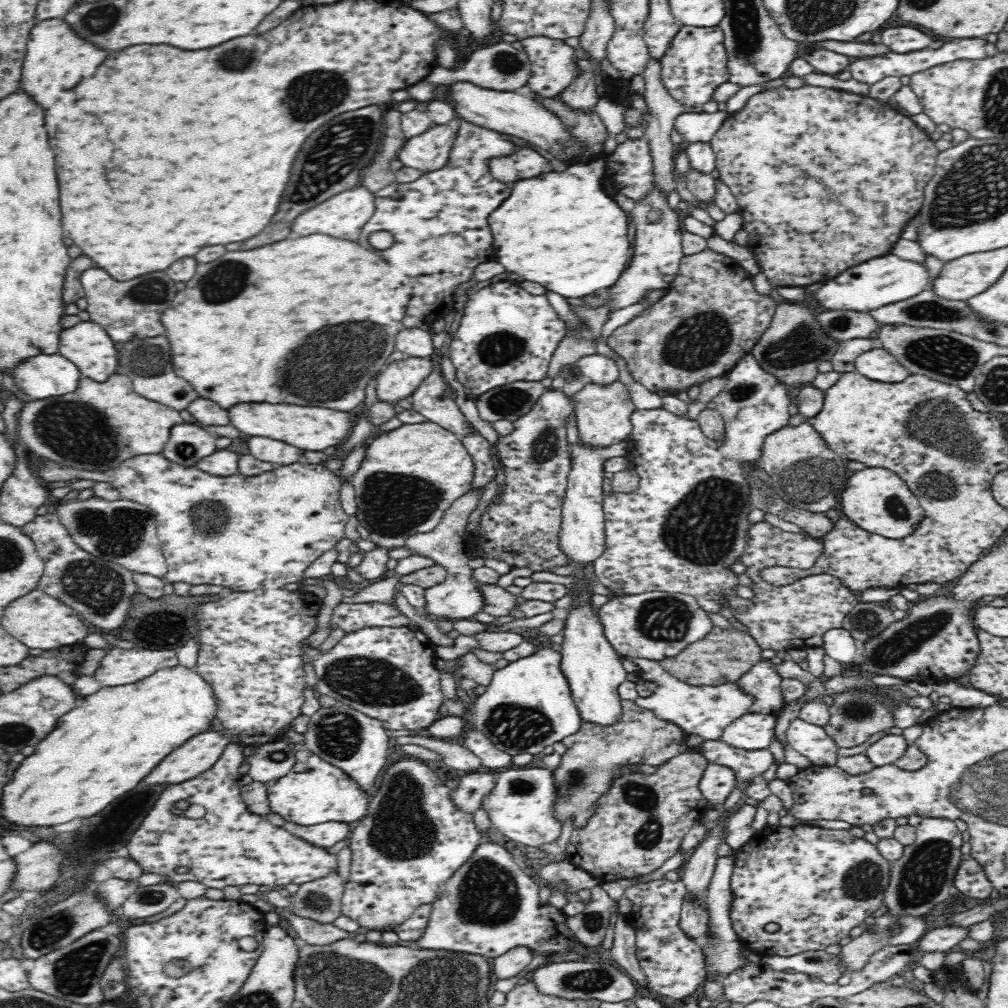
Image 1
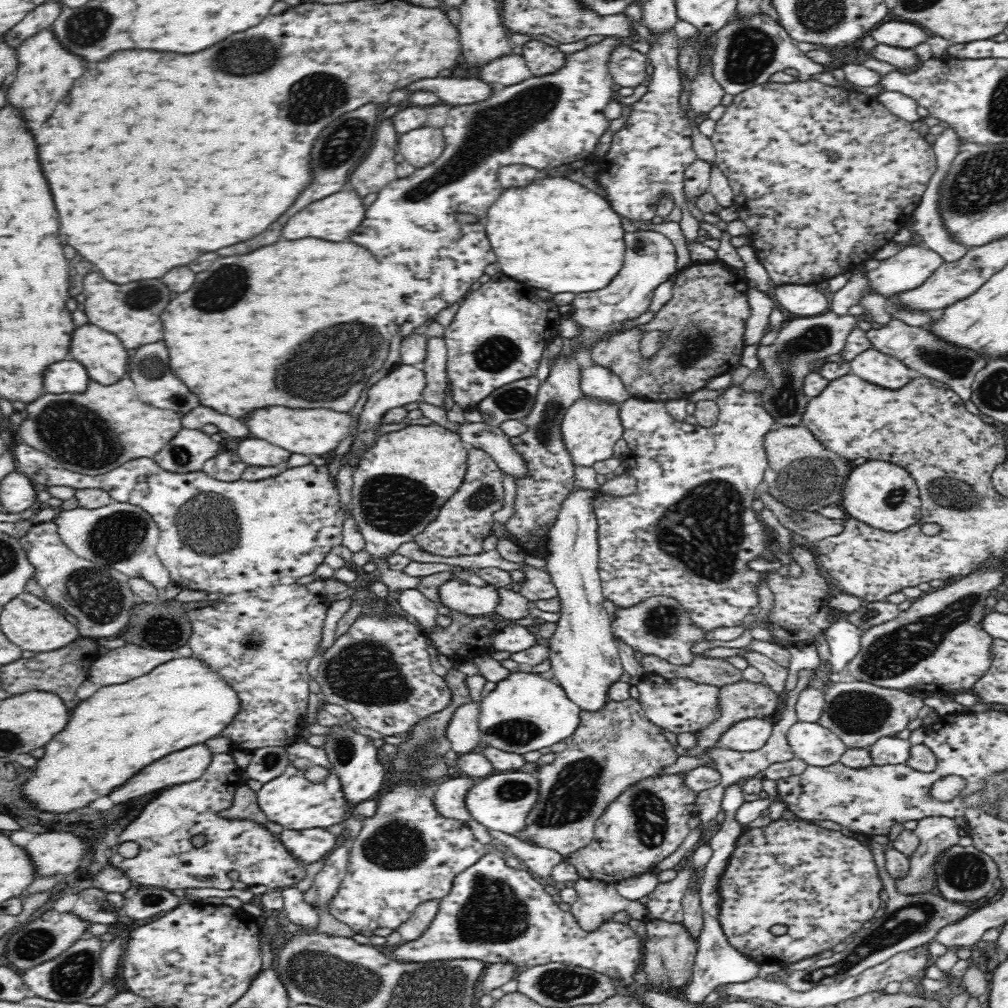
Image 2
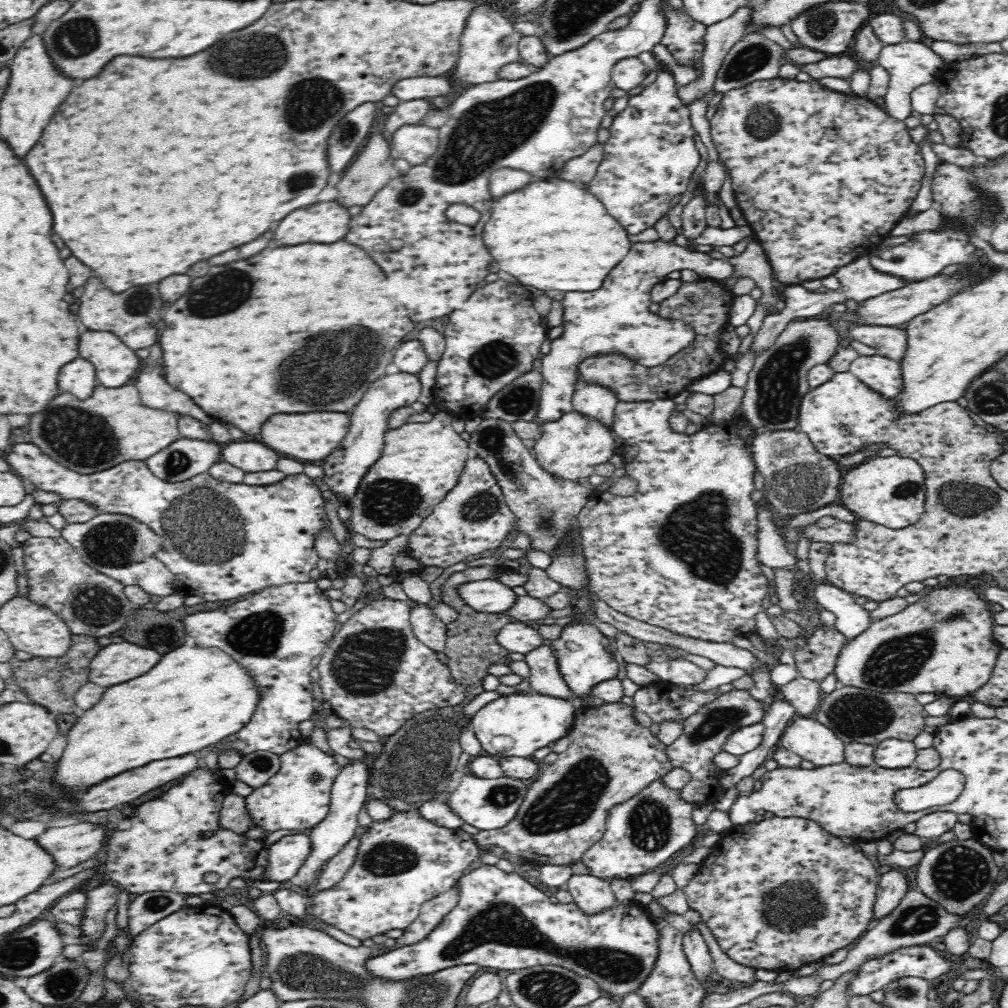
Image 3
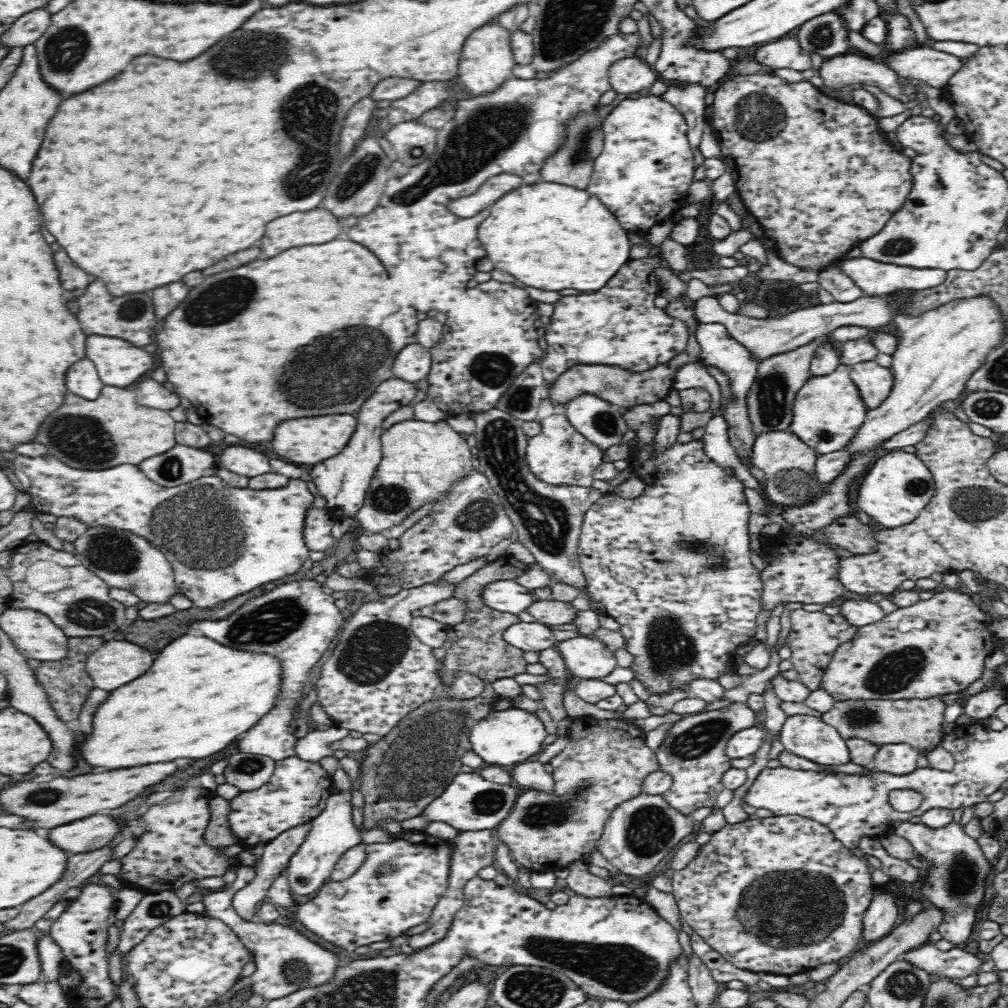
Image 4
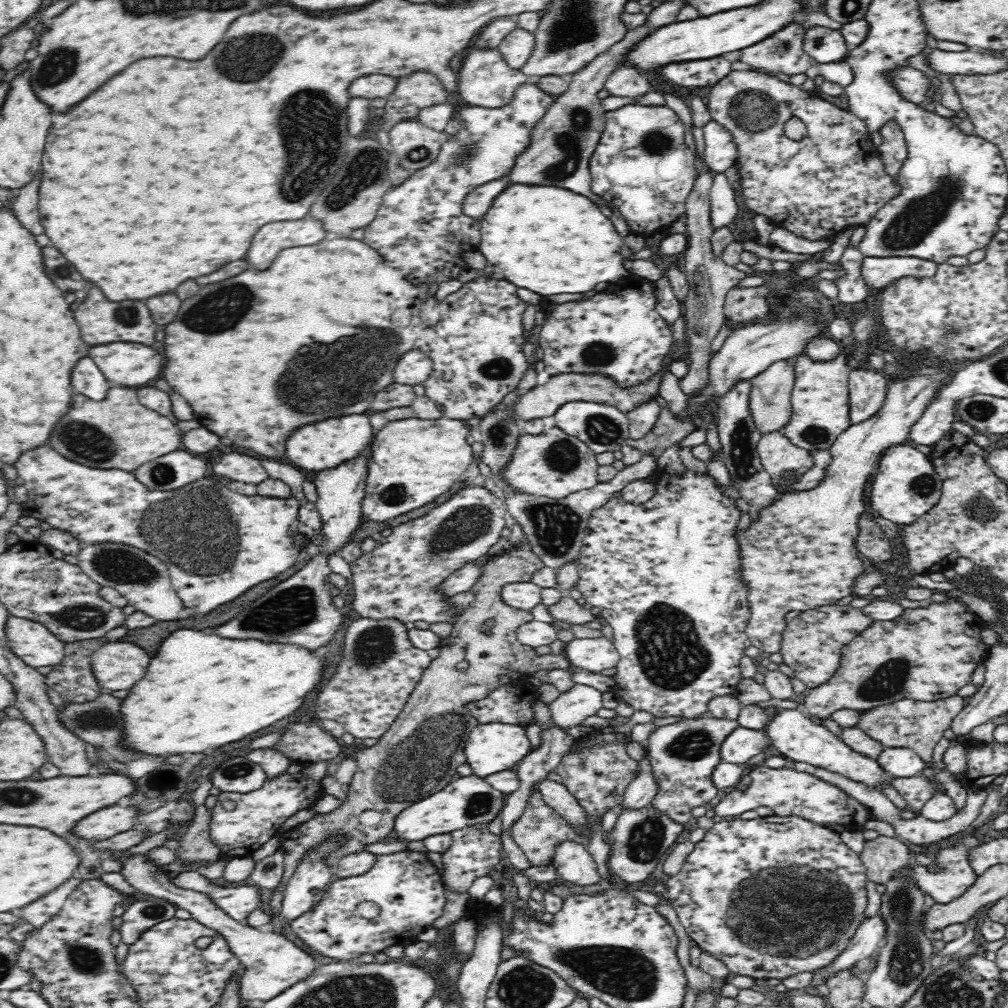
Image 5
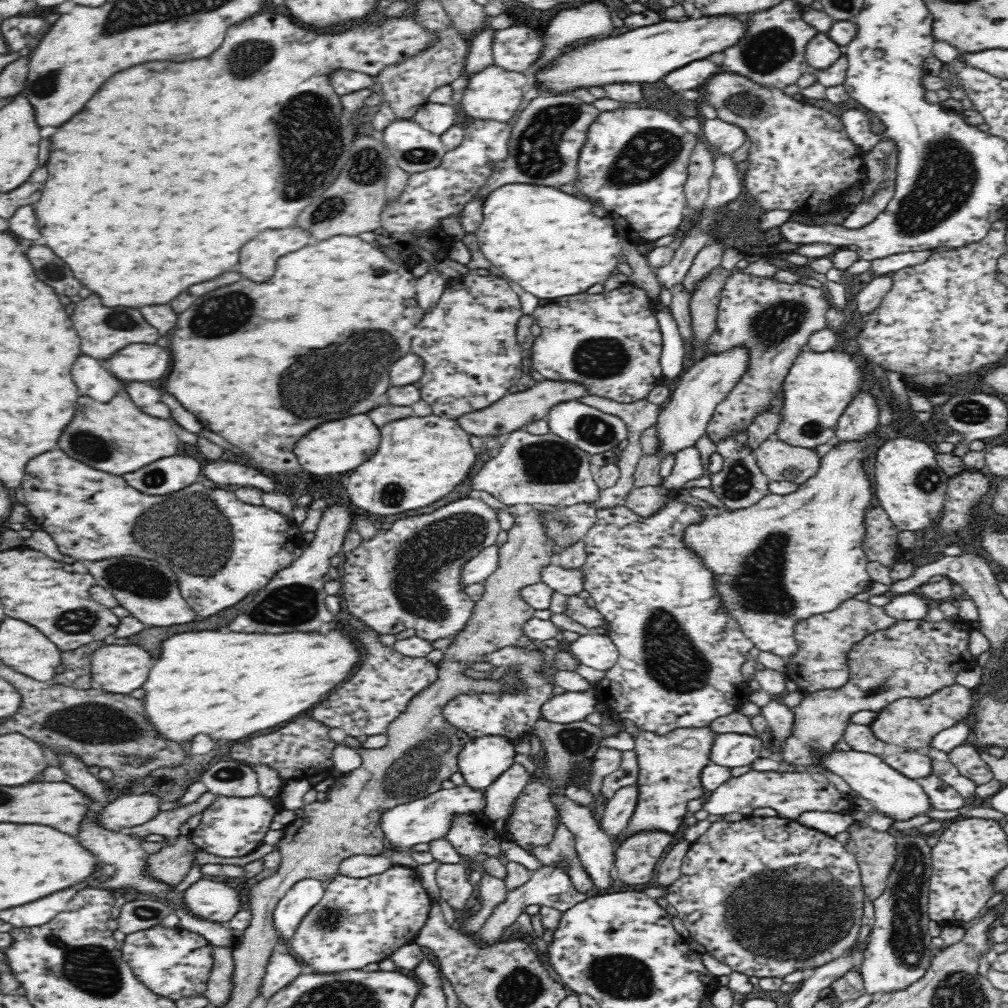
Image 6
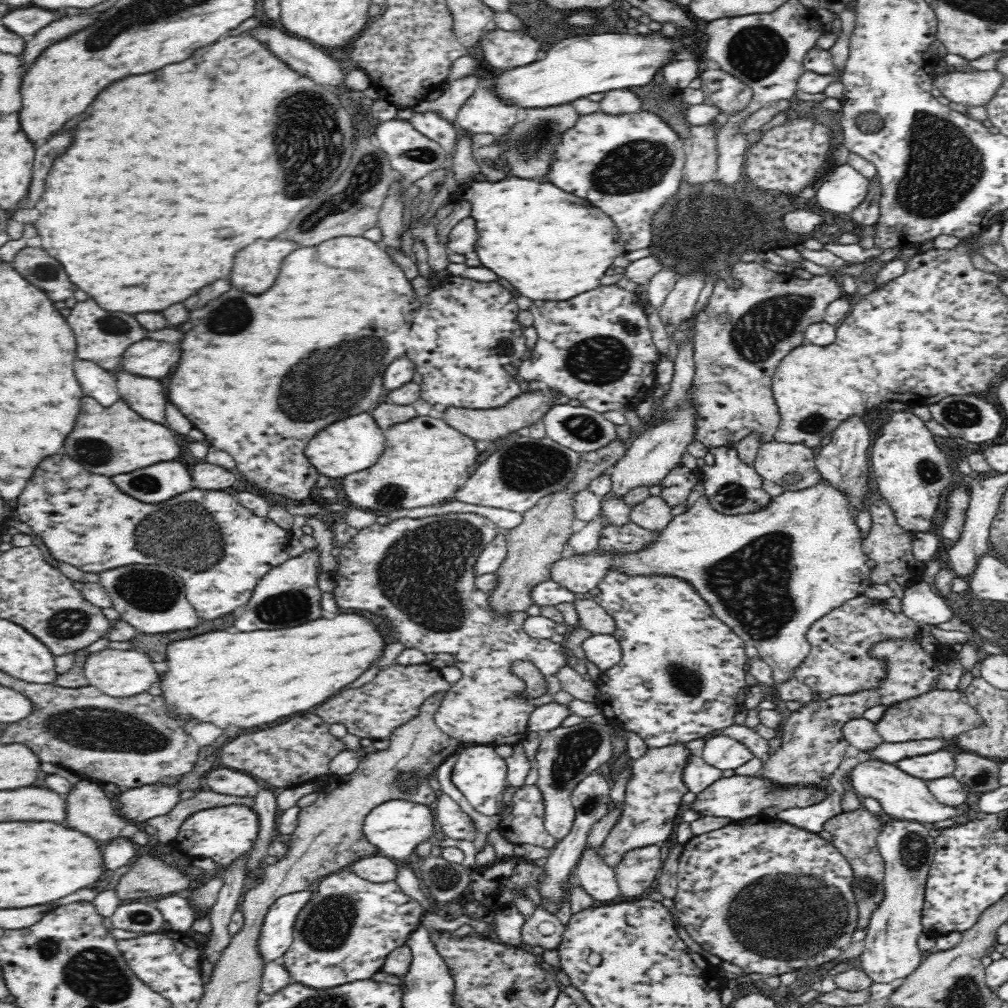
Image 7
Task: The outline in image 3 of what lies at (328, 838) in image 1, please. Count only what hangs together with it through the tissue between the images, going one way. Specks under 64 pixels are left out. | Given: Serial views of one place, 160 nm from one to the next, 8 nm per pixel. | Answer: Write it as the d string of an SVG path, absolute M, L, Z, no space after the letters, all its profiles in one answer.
M304 834L282 836L270 845L267 868L269 880L283 884L290 880L306 862L307 856L312 854L312 846L310 836Z

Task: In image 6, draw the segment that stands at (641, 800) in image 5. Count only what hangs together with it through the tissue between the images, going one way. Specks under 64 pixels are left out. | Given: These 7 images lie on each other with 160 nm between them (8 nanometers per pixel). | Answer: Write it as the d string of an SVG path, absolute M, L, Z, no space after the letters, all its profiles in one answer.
M638 784L617 790L614 796L606 801L606 808L599 825L601 829L610 837L621 836L634 814L638 799Z

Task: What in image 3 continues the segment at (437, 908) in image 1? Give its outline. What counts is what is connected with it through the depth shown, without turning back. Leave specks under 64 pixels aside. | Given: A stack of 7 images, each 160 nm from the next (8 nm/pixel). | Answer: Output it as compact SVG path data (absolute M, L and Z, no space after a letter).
M480 864L470 872L464 872L456 887L458 904L442 918L442 922L416 944L392 948L387 953L370 957L366 961L366 968L371 974L382 976L382 979L388 981L404 981L414 979L415 976L430 975L458 964L478 964L480 967L490 966L515 971L556 964L582 976L590 976L600 989L610 994L624 996L637 992L654 968L660 935L643 903L633 900L623 907L617 905L593 915L586 915L578 911L574 902L552 903L552 898L527 881L524 875L520 876L514 871L506 873L496 864Z

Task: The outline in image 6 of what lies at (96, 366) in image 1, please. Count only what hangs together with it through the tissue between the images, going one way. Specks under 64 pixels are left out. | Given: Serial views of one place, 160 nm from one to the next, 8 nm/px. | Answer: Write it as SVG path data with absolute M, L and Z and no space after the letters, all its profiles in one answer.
M130 344L108 360L108 368L126 382L152 382L166 376L170 352L156 344Z

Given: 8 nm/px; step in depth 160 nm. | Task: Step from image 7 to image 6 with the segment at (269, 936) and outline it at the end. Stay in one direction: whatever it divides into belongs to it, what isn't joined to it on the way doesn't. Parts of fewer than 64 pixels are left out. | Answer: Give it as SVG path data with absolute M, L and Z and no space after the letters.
M302 878L282 897L274 911L275 928L279 931L280 940L290 940L305 914L316 906L324 896L322 880Z

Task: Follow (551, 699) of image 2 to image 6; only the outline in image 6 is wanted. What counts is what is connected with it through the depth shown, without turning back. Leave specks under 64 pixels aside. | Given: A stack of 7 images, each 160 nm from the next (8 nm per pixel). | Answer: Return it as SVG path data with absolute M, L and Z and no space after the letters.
M487 735L472 739L458 755L459 772L466 785L484 791L514 764L516 744L502 735Z

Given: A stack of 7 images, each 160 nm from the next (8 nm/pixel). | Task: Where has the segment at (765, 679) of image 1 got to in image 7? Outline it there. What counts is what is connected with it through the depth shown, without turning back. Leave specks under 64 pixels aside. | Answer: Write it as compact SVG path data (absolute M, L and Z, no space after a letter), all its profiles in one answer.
M670 744L661 748L648 747L644 755L633 760L632 777L626 786L620 820L614 825L614 828L611 828L610 835L600 847L600 855L612 868L615 869L620 864L620 860L622 860L622 856L626 855L626 852L652 844L657 845L658 842L664 842L671 836L672 828L676 824L674 820L682 813L680 806L683 804L683 796L690 791L684 783L684 770L686 770L686 766L690 766L688 762L690 762L689 758L692 753L685 744Z

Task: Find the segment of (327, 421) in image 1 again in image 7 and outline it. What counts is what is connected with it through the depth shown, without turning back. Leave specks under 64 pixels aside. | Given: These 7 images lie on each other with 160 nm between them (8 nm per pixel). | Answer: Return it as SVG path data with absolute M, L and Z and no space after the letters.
M364 412L364 414L350 416L342 422L334 422L322 432L318 432L318 436L314 436L314 440L306 444L304 455L308 457L308 461L316 468L320 476L344 478L353 472L374 466L382 450L384 450L384 434L374 422L374 418Z

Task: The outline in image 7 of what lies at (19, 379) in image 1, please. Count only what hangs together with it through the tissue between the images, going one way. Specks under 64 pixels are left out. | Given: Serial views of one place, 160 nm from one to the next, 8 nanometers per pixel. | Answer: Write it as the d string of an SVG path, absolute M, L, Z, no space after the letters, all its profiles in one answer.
M78 360L74 364L74 372L84 394L96 398L102 406L112 406L120 398L116 390L116 376L102 370L98 364L88 360Z

